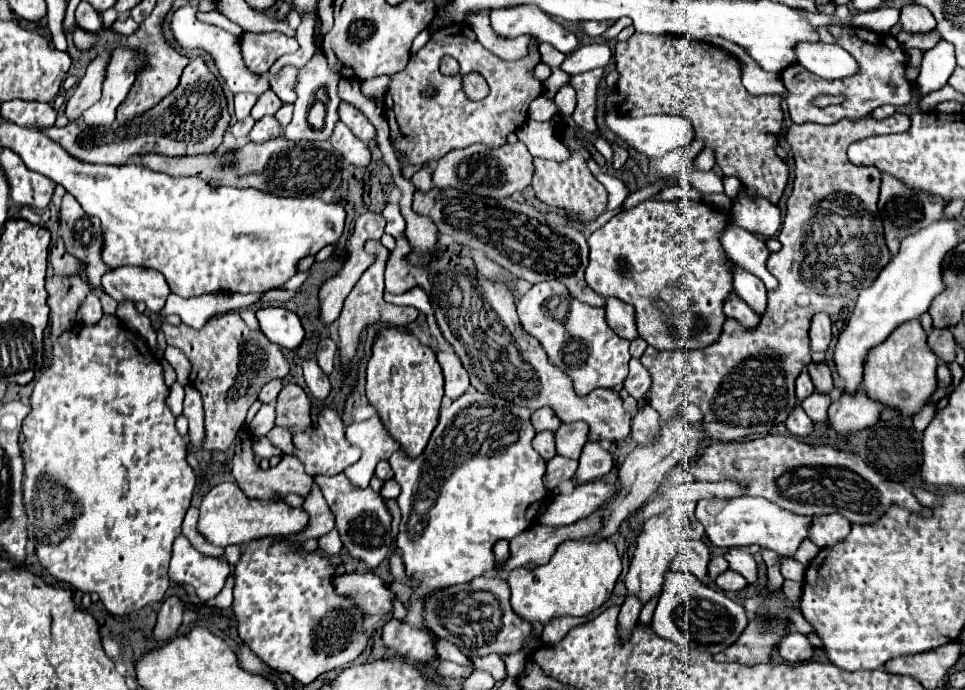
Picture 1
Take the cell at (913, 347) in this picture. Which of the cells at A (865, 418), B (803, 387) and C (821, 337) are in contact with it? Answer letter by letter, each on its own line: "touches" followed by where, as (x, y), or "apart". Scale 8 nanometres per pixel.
A: touches (870, 398)
B: apart
C: apart

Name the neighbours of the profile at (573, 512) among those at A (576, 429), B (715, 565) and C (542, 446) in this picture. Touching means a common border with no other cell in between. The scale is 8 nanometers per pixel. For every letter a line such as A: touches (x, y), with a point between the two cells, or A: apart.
A: apart
B: apart
C: apart

